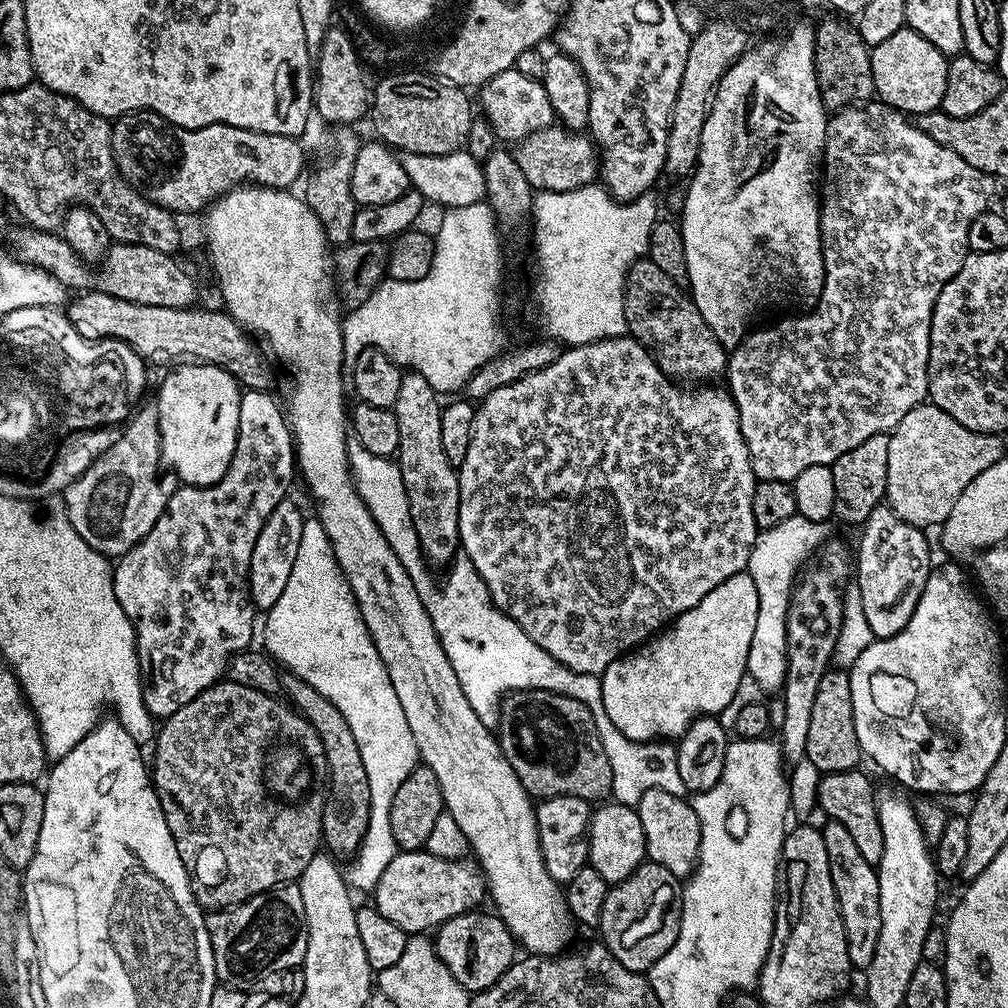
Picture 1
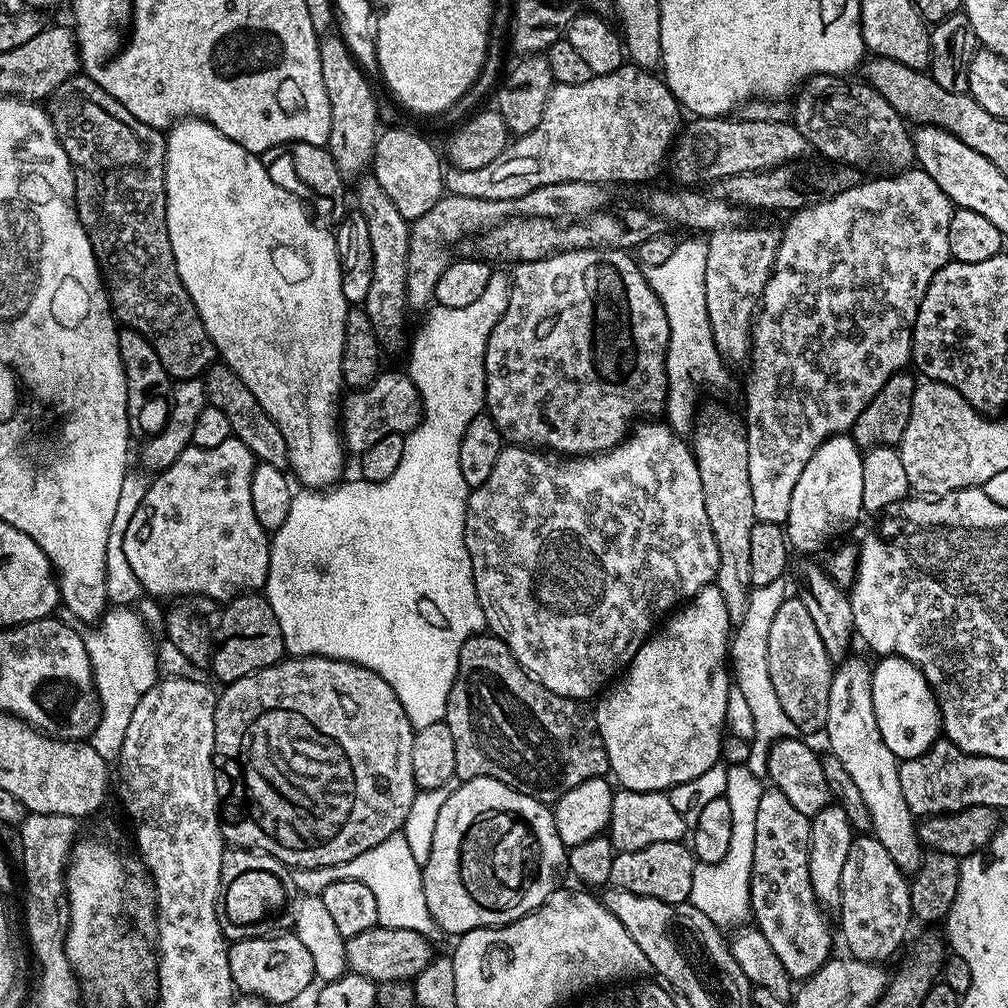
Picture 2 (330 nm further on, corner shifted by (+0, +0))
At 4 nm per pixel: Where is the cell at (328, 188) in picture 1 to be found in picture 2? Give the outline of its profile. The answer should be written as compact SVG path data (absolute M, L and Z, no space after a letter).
M325 35L320 40L322 86L326 86L326 98L330 102L330 138L326 147L340 173L346 178L356 178L372 163L378 135L376 96L372 93L368 76L349 52L345 37L332 35Z

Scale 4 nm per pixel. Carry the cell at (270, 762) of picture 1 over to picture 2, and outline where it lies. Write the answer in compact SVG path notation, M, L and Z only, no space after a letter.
M300 654L295 658L285 658L274 666L266 666L246 678L238 678L232 684L223 685L222 691L217 695L214 710L212 761L216 767L216 796L222 802L220 832L224 835L225 845L265 852L293 870L325 868L350 862L350 858L366 854L366 850L378 846L378 842L386 842L386 838L397 835L403 829L418 791L414 782L414 770L410 767L416 732L402 702L398 702L398 696L384 678L354 662Z

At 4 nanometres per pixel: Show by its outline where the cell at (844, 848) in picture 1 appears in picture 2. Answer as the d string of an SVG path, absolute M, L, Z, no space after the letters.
M860 834L853 839L850 854L846 854L846 866L842 866L838 909L838 932L844 935L847 955L851 959L885 962L896 951L901 951L900 943L908 932L908 923L914 920L909 883L906 873L894 866L890 850L886 850L886 846L882 846L875 836Z

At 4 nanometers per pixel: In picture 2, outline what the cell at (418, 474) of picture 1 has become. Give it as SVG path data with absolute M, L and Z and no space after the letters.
M364 174L355 181L356 204L358 215L366 218L366 230L370 230L370 254L374 254L374 278L370 278L370 294L366 294L363 307L374 326L374 334L378 334L381 349L396 348L404 340L404 327L408 324L410 309L408 295L406 294L406 278L408 277L408 251L410 250L410 234L412 233L410 221L402 218L394 207L394 202L386 195L386 190L378 186L378 178Z

